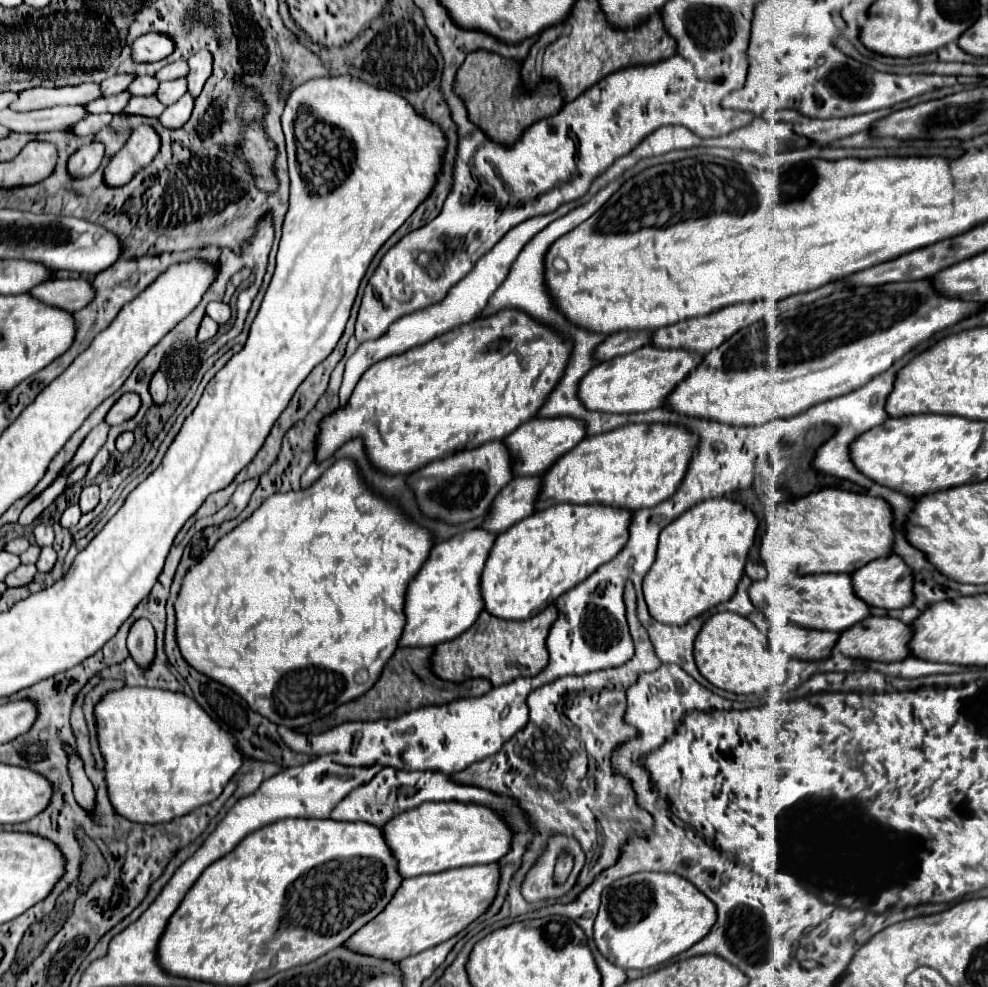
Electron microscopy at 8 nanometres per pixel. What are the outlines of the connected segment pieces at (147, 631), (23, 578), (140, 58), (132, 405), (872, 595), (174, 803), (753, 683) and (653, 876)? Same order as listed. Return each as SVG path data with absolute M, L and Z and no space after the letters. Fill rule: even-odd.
M140 618L132 624L128 634L128 650L142 668L150 666L154 658L154 628L150 620Z
M18 566L16 570L12 570L12 572L6 576L4 584L6 584L6 586L26 586L28 582L32 582L34 574L36 574L36 568L34 568L34 566Z
M144 34L132 42L132 60L134 62L158 62L170 56L174 42L166 34Z
M124 394L120 400L116 400L116 404L108 410L108 414L106 414L106 418L104 420L108 420L110 422L110 426L118 426L118 424L122 424L124 420L128 420L128 418L132 418L136 412L138 412L138 408L140 408L140 396L138 394Z
M896 554L868 562L850 578L854 592L868 606L892 610L912 602L912 572Z
M124 686L100 698L94 718L112 808L136 824L170 822L212 802L242 766L236 740L184 694Z
M716 612L704 622L702 634L694 642L694 660L700 674L716 688L734 694L754 694L768 690L770 684L784 684L790 658L776 658L768 650L768 638L748 618L734 612Z
M638 872L612 882L602 892L594 942L612 964L624 970L646 970L688 950L710 932L714 922L716 906L686 878L668 872Z

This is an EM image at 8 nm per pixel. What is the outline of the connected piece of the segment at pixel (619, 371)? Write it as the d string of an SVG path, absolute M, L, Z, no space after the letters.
M642 346L626 356L618 356L596 364L578 386L578 400L586 410L606 412L606 414L636 414L660 408L666 396L684 380L692 368L702 362L702 356L686 350L656 350Z

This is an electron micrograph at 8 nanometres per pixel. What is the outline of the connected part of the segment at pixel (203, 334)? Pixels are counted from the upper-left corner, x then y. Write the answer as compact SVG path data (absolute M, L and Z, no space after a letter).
M204 316L204 318L202 318L202 326L198 328L196 340L198 340L198 342L206 342L208 338L216 336L216 332L218 332L218 324L216 324L210 316Z

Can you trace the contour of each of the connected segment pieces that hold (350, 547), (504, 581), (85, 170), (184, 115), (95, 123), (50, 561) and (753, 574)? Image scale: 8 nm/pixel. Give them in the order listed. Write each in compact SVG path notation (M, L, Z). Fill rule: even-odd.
M336 460L326 470L326 474L322 474L310 488L270 496L250 518L246 518L240 526L222 536L214 546L214 550L210 550L210 554L202 558L198 566L190 566L186 578L182 580L178 598L174 602L176 642L180 654L188 666L192 666L194 670L198 670L208 678L214 678L214 682L222 682L222 686L230 686L230 690L234 690L240 698L244 698L254 712L270 718L270 722L288 728L306 726L312 720L328 716L340 704L346 704L362 696L366 690L370 690L370 686L374 686L384 664L392 658L394 650L398 648L398 638L402 636L402 626L406 622L404 618L406 586L410 578L414 578L418 568L422 568L422 564L426 562L432 546L434 544L430 532L412 524L398 506L374 494L362 482L360 472L352 460Z
M550 506L542 512L534 512L532 516L524 518L522 522L514 524L510 530L496 536L494 546L488 554L486 566L482 570L482 600L484 610L498 618L506 620L526 620L546 606L550 606L558 596L562 596L572 586L580 584L588 578L598 566L610 562L622 546L628 542L628 526L630 526L630 512L616 510L608 506Z
M96 142L84 144L68 160L68 172L70 172L70 176L74 176L74 178L86 178L86 176L90 176L100 166L102 156L104 156L104 146L102 144L96 144Z
M184 94L176 104L168 106L168 110L164 110L158 116L158 120L160 124L166 124L168 128L182 128L190 118L192 108L194 108L194 98L190 94Z
M88 114L86 118L68 126L68 132L78 136L78 138L86 138L86 136L92 136L92 134L100 132L102 126L110 124L110 120L112 120L112 114Z
M44 546L44 548L40 550L40 558L36 560L36 568L38 568L38 572L50 572L52 566L54 566L54 562L56 562L56 552L54 552L54 548Z
M746 562L746 568L744 568L744 572L750 576L750 580L762 580L762 578L766 578L766 568L762 566L762 564L756 564L756 562Z

